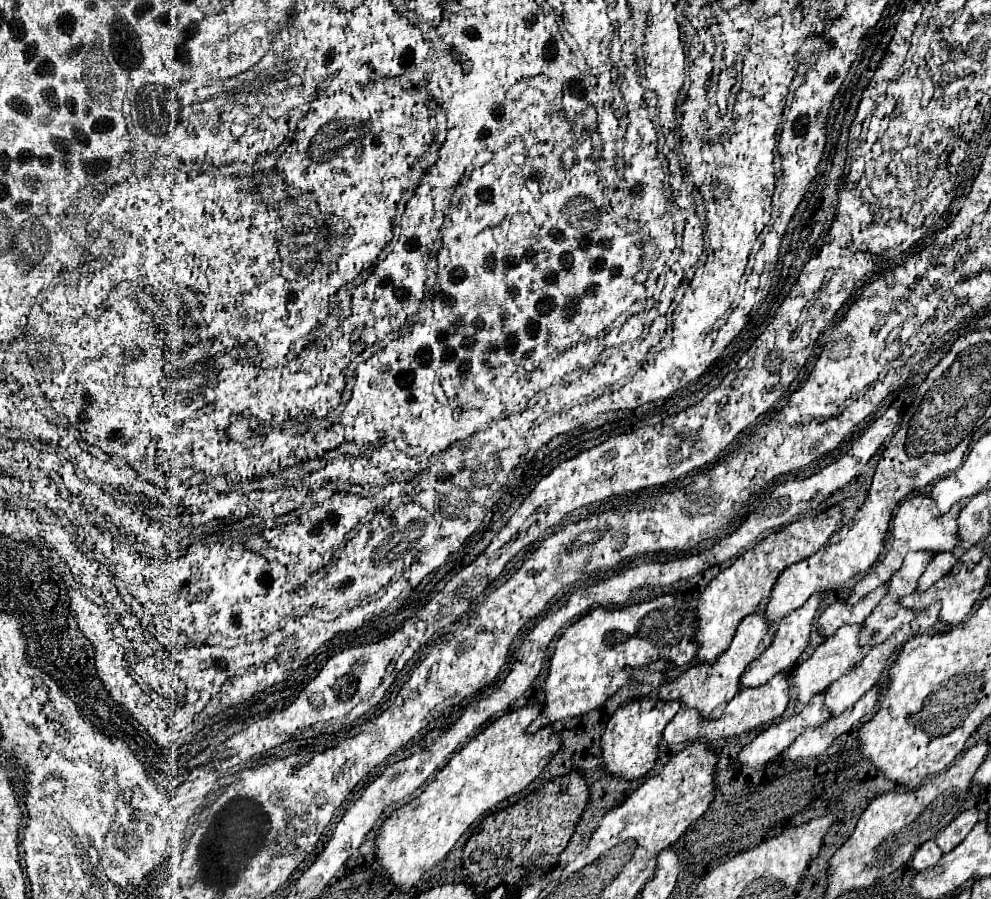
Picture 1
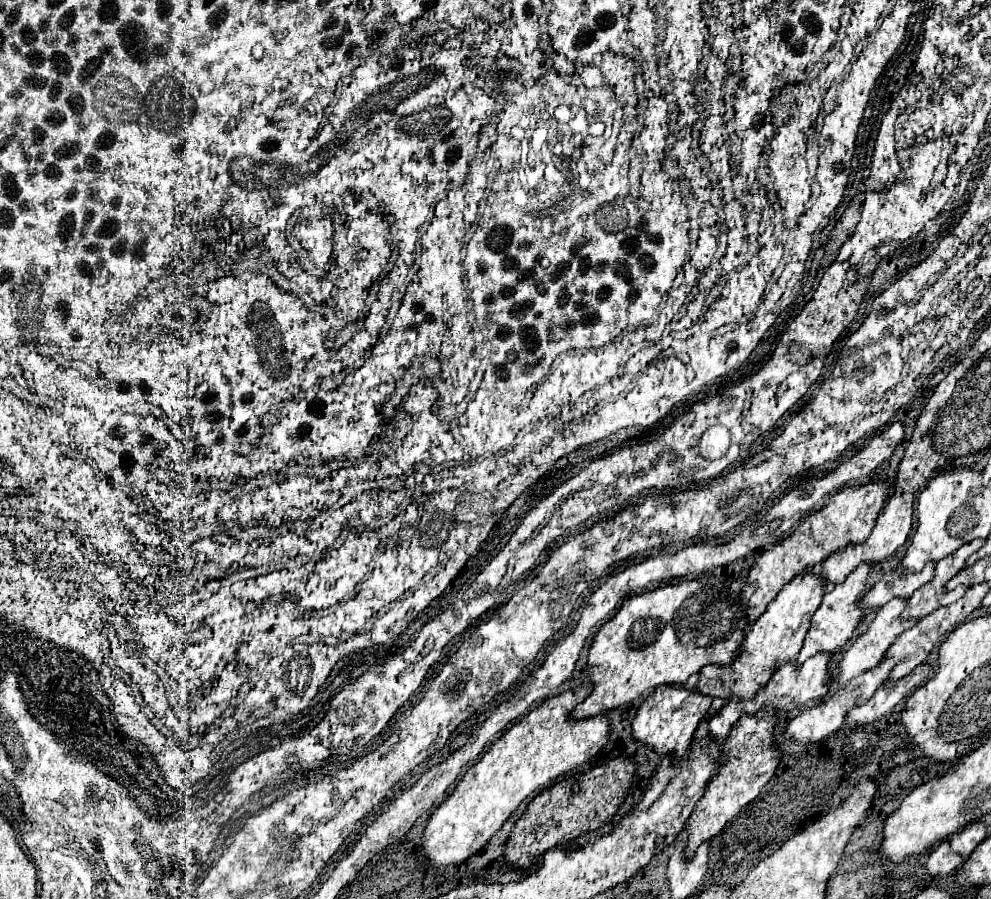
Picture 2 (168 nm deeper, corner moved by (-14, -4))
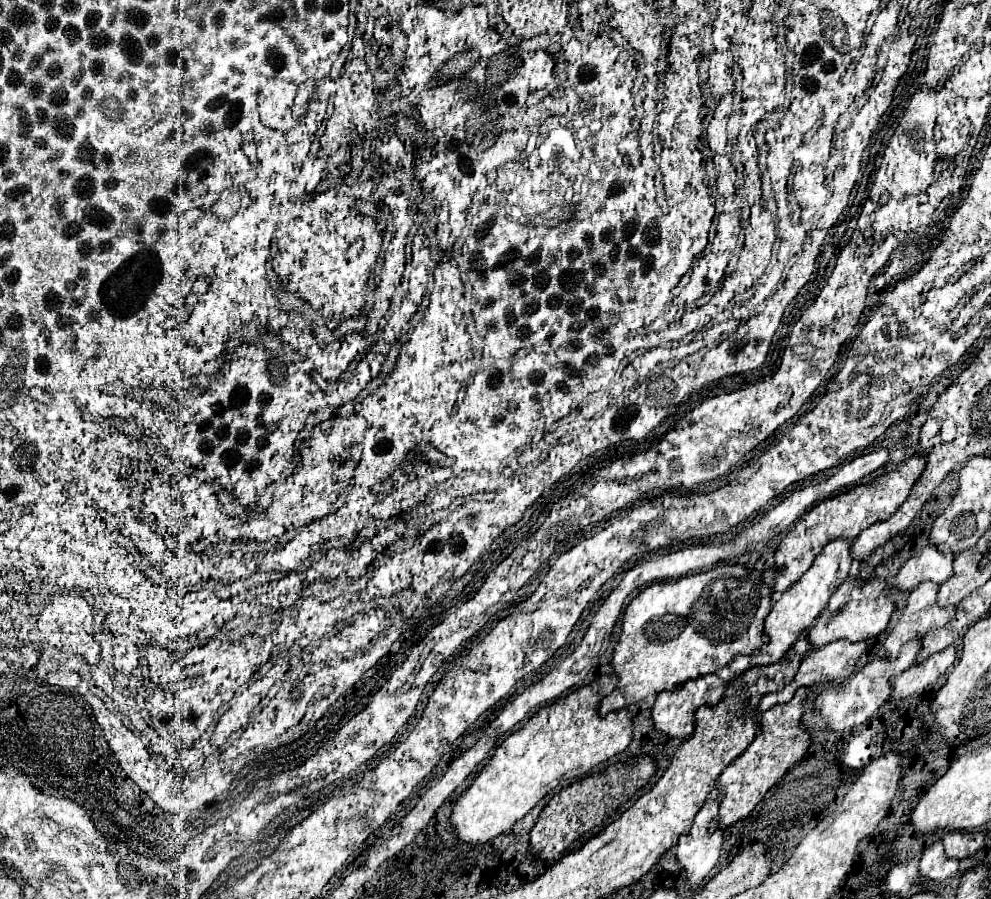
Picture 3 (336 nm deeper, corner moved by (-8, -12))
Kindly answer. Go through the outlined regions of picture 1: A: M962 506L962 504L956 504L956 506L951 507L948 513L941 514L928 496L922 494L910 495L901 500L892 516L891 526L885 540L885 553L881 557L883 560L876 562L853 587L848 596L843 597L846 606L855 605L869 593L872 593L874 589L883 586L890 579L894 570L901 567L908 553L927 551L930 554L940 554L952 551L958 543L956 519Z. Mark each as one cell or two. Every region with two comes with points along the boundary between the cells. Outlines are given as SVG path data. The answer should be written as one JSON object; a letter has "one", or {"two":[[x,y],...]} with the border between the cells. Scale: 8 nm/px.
{"A":"one"}

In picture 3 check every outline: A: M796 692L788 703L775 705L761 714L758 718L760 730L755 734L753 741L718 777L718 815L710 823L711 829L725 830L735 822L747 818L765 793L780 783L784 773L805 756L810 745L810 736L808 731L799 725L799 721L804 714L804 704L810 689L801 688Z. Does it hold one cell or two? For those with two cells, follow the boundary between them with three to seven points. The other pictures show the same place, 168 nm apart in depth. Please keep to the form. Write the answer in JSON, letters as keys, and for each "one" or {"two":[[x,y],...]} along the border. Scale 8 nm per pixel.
{"A":"one"}

